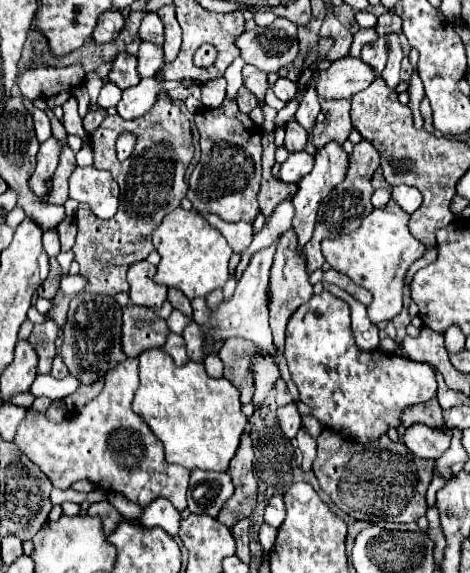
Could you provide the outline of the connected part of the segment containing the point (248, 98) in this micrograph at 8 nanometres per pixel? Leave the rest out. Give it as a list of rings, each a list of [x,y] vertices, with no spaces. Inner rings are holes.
[[[244,85],[240,87],[236,101],[238,101],[238,107],[240,107],[240,111],[242,111],[242,113],[250,113],[250,111],[258,105],[256,95],[254,95],[252,91],[246,91],[246,87],[244,87]]]

